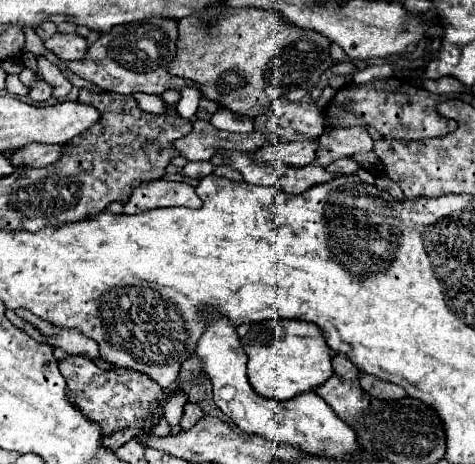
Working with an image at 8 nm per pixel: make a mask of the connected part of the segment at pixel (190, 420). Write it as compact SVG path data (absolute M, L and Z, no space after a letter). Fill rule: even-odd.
M187 403L187 405L185 405L185 411L183 411L183 417L181 417L181 427L183 427L183 429L193 427L201 417L203 417L201 407L195 405L195 403Z

